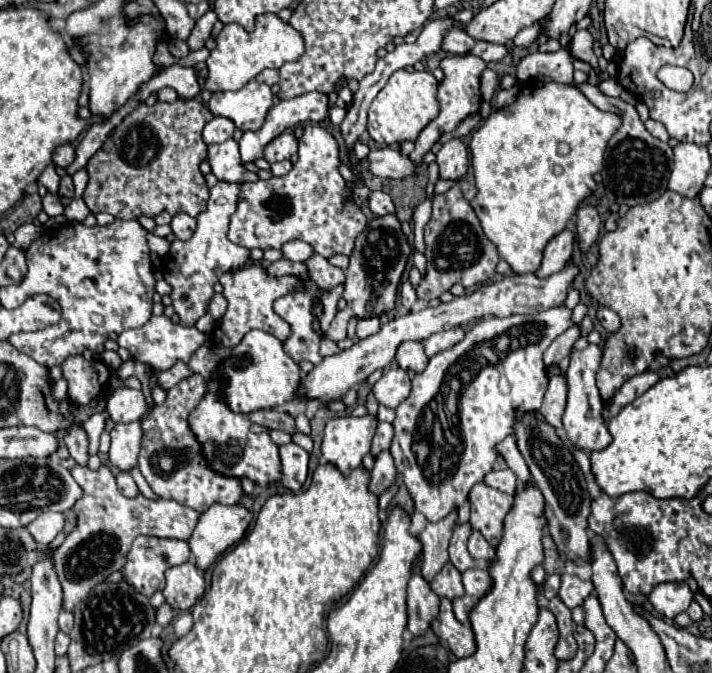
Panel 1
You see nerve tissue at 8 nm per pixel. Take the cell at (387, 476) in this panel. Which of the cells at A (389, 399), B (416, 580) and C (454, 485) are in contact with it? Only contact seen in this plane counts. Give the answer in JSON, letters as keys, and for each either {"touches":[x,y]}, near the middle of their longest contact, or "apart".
{"A":"apart","B":"apart","C":{"touches":[394,464]}}

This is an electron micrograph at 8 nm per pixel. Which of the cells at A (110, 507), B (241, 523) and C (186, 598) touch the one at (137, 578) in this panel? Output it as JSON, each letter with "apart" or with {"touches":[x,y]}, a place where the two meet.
{"A":{"touches":[152,536]},"B":{"touches":[190,551]},"C":{"touches":[169,568]}}

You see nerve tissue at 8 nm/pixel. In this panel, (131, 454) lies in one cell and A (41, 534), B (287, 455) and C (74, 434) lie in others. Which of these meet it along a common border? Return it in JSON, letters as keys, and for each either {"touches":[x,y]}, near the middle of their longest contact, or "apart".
{"A":"apart","B":"apart","C":"apart"}

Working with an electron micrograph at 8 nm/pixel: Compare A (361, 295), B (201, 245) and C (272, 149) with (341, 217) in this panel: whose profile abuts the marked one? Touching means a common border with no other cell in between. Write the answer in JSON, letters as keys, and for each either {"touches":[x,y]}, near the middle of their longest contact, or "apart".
{"A":{"touches":[357,236]},"B":{"touches":[229,222]},"C":{"touches":[297,144]}}

